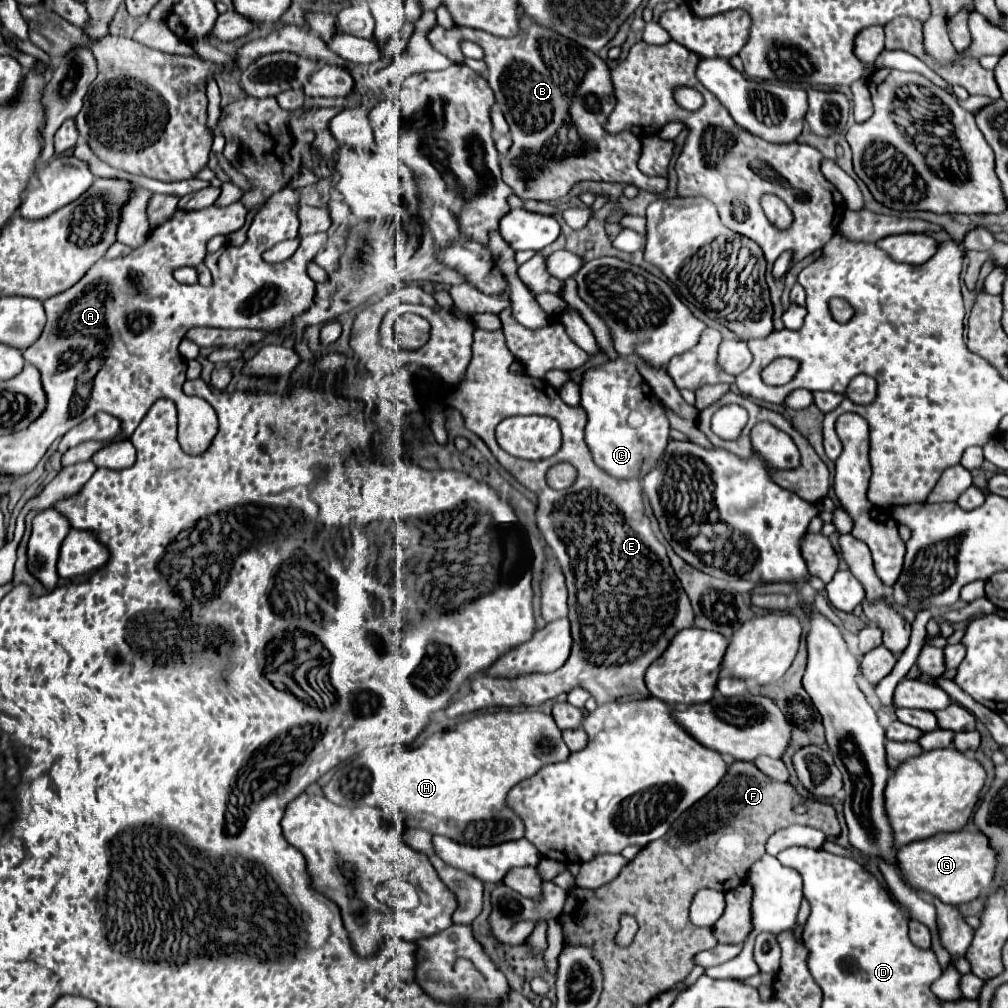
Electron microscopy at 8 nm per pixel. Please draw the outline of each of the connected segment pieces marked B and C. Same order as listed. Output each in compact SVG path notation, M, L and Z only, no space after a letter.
M520 14L520 32L514 38L498 38L460 26L450 30L434 26L428 40L434 50L453 63L464 61L460 40L472 40L482 46L488 66L486 80L512 134L512 146L504 162L500 160L500 168L504 182L514 188L516 196L560 200L582 180L634 184L654 194L666 190L666 178L648 178L638 170L636 162L642 144L636 135L632 132L610 134L604 130L604 122L612 114L616 100L610 70L598 54L570 42L554 30L542 28L524 14Z
M628 358L608 360L604 364L592 366L582 374L580 382L580 406L588 414L586 424L586 444L594 456L594 462L614 478L642 478L648 474L660 460L668 440L670 440L670 422L664 406L656 400L650 386L644 382L636 364Z

